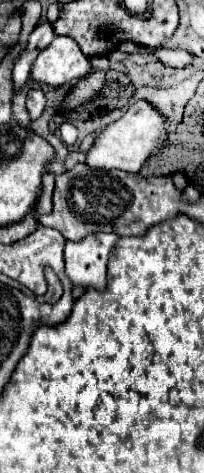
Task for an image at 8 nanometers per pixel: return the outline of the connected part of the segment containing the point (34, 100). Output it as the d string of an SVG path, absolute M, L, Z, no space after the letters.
M40 88L30 90L30 92L28 92L28 98L26 98L26 106L28 106L28 112L30 112L30 118L32 118L32 120L40 118L40 114L42 114L42 112L46 110L46 106L48 106L46 94L44 94Z

